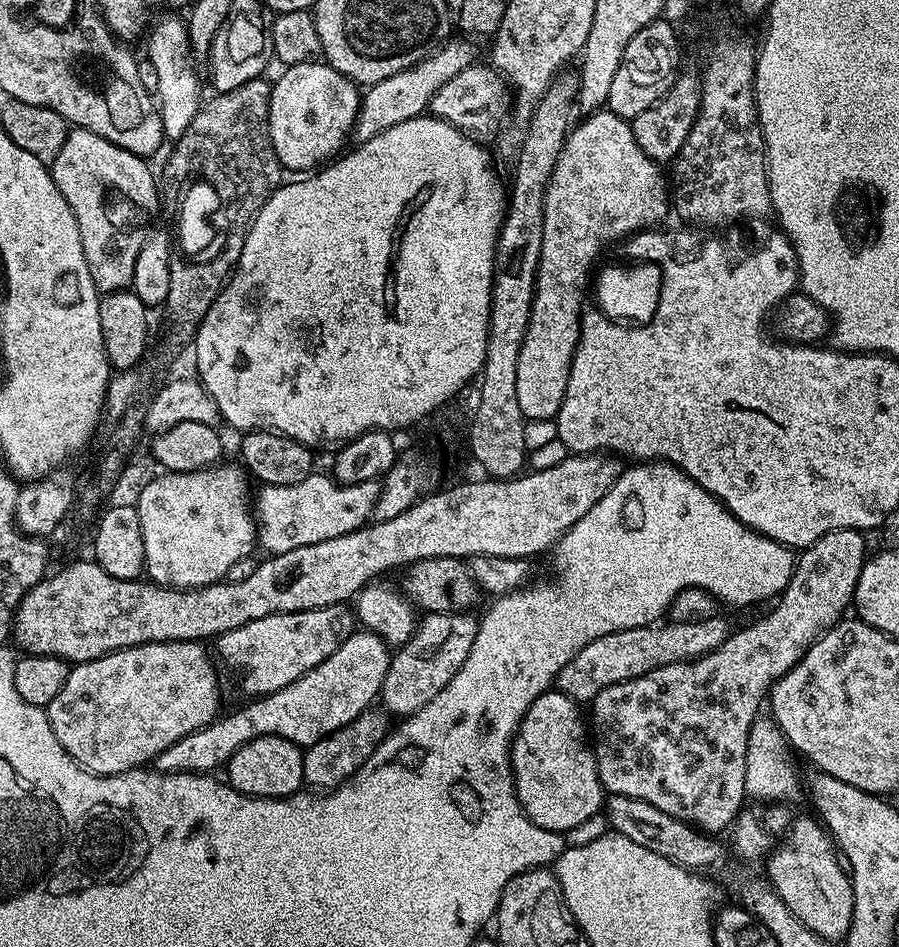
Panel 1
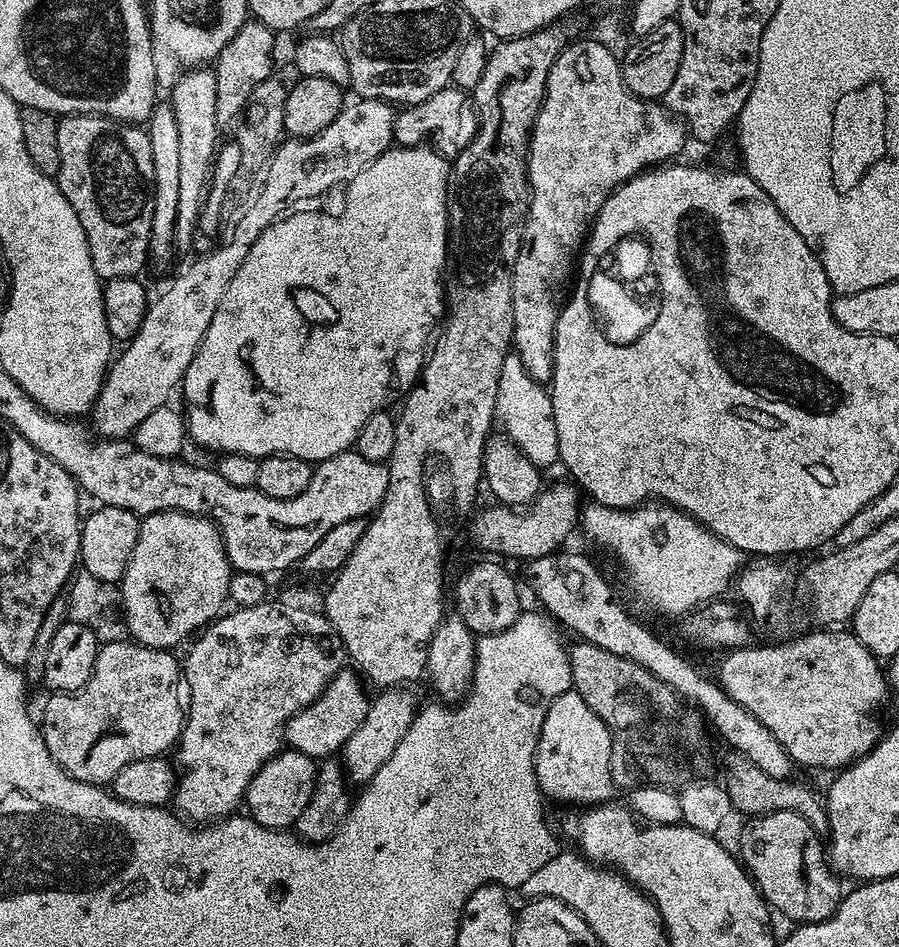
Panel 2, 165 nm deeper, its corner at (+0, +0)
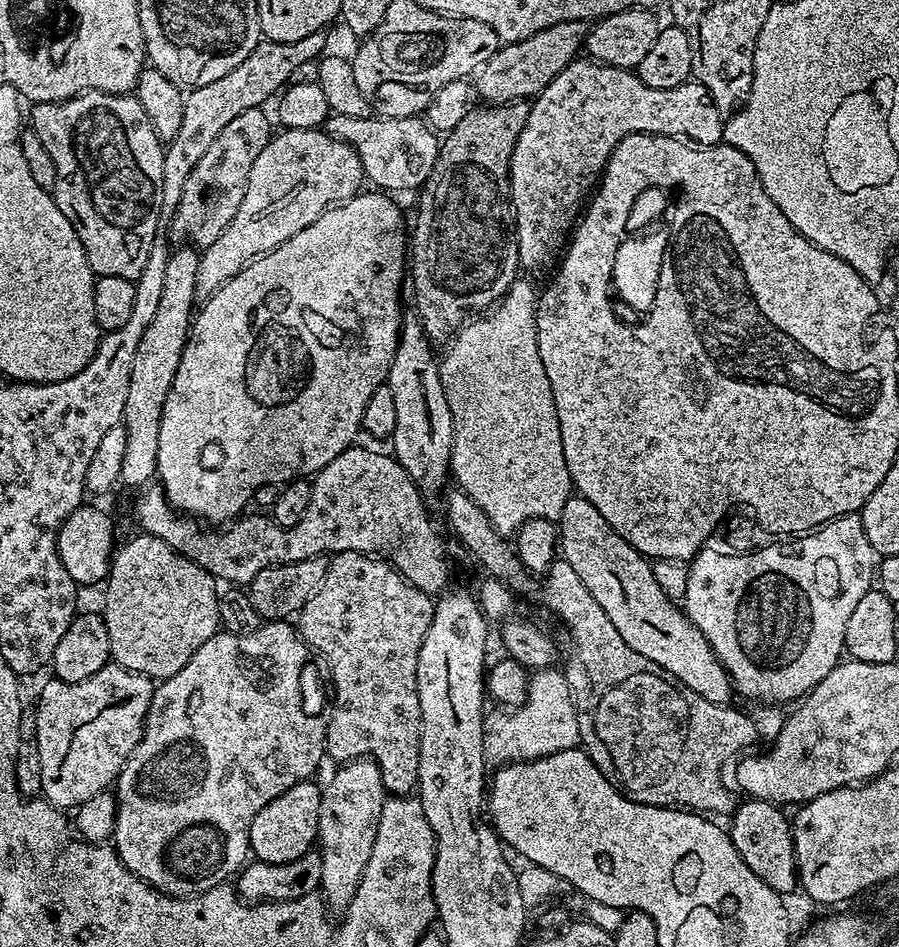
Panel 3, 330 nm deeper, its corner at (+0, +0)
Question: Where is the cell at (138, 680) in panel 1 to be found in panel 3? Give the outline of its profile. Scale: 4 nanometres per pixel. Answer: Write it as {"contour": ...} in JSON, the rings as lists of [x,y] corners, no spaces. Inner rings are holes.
{"contour":[[[109,662],[82,682],[66,682],[49,678],[40,688],[34,719],[41,759],[41,786],[43,799],[53,808],[76,810],[87,799],[105,791],[119,777],[132,751],[144,735],[144,720],[152,701],[154,684],[149,677],[132,672],[121,664]]]}

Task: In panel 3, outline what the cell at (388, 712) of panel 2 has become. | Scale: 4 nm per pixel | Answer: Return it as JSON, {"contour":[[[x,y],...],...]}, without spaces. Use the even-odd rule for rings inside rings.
{"contour":[[[357,758],[339,765],[332,781],[322,788],[320,813],[318,814],[318,851],[322,862],[322,878],[319,891],[329,909],[343,913],[356,894],[366,862],[370,862],[370,850],[374,850],[374,838],[378,838],[378,822],[382,818],[382,806],[386,789],[376,761]]]}

